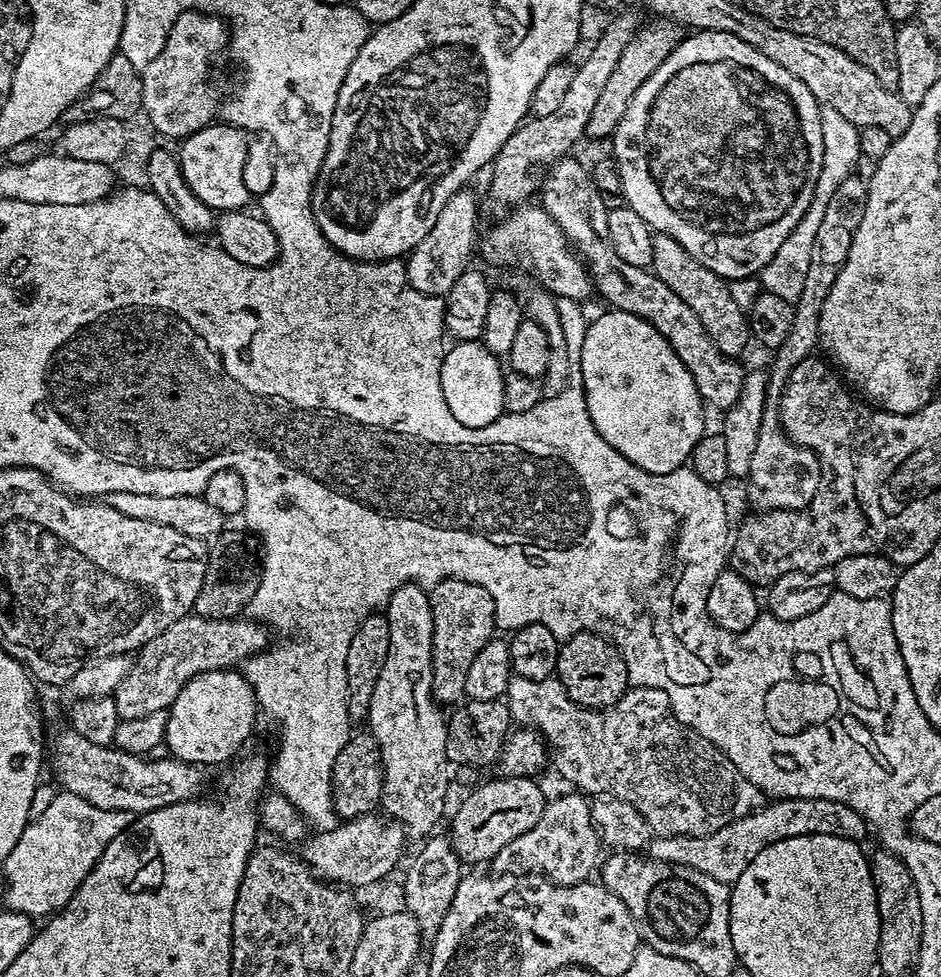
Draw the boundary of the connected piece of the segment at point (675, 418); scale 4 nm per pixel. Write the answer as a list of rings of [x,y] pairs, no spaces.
[[[617,311],[611,318],[596,316],[596,327],[583,331],[584,344],[580,348],[580,356],[596,364],[584,364],[580,368],[580,380],[584,383],[582,402],[588,408],[599,439],[607,442],[616,454],[631,457],[635,461],[634,468],[641,468],[655,476],[665,476],[685,467],[692,459],[693,445],[706,436],[705,401],[690,370],[668,345],[667,338],[643,315],[638,315],[635,311]]]

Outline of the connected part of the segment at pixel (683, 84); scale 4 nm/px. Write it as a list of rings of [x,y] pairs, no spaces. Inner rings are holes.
[[[724,63],[683,67],[660,90],[656,89],[656,76],[650,74],[650,78],[638,86],[637,96],[643,106],[630,114],[630,124],[620,124],[626,128],[615,131],[628,139],[626,145],[630,152],[640,154],[661,203],[678,216],[678,220],[690,226],[686,242],[680,245],[688,252],[691,248],[710,249],[708,269],[716,276],[727,279],[737,275],[755,277],[768,265],[770,258],[778,254],[778,246],[786,242],[798,218],[796,214],[784,217],[773,228],[756,232],[750,238],[716,241],[716,236],[712,236],[712,244],[704,244],[708,232],[736,232],[740,220],[744,220],[744,208],[748,208],[744,200],[732,204],[732,196],[724,196],[724,204],[720,204],[720,196],[712,192],[712,188],[716,188],[716,156],[720,156],[724,132],[736,124],[736,112],[740,112],[740,100],[736,100],[736,88],[732,88],[732,80],[728,80],[728,68],[724,68]],[[728,261],[733,268],[728,269]]]

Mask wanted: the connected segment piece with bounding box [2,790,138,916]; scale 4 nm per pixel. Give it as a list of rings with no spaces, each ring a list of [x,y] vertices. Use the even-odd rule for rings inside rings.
[[[59,791],[41,812],[24,829],[16,846],[2,863],[3,869],[16,870],[10,886],[14,898],[30,898],[23,909],[31,915],[57,913],[89,876],[110,844],[137,819],[132,811],[114,811],[100,808],[81,800],[73,792]]]

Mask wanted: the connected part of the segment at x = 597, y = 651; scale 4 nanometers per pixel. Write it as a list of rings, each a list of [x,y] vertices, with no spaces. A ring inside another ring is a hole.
[[[579,632],[576,636],[565,639],[560,646],[556,670],[568,670],[568,682],[572,676],[572,688],[565,688],[569,698],[582,708],[609,709],[612,704],[618,703],[629,690],[628,671],[626,662],[615,644],[608,643],[603,635],[594,632]],[[596,672],[606,678],[592,678]]]

